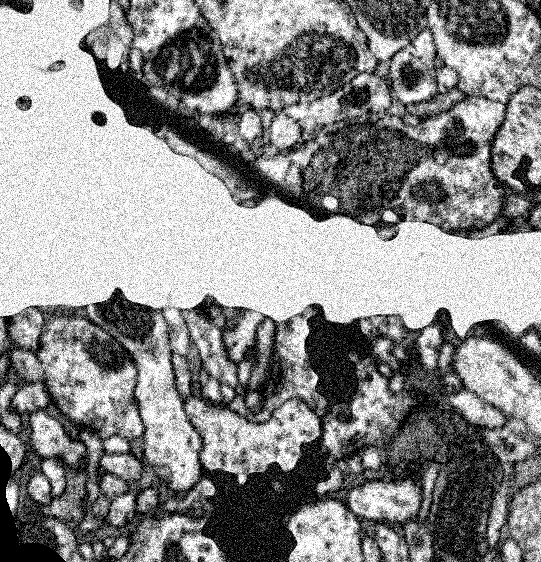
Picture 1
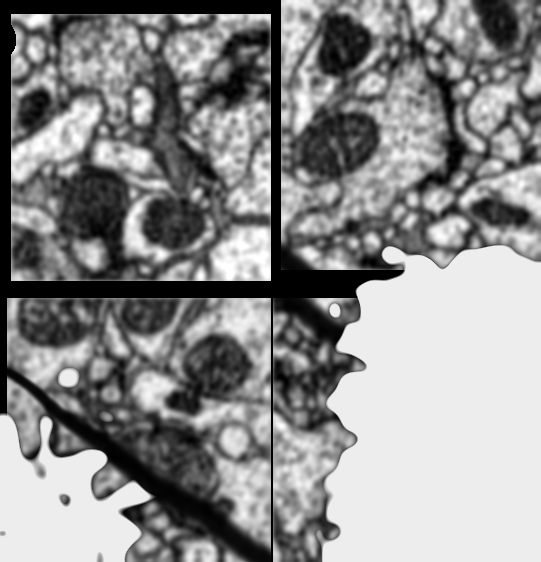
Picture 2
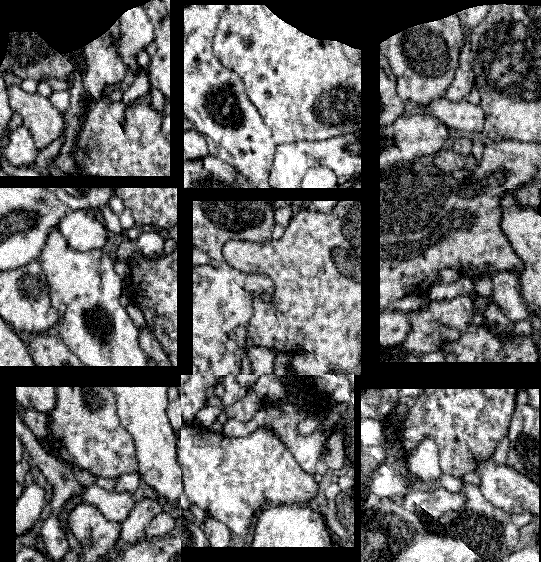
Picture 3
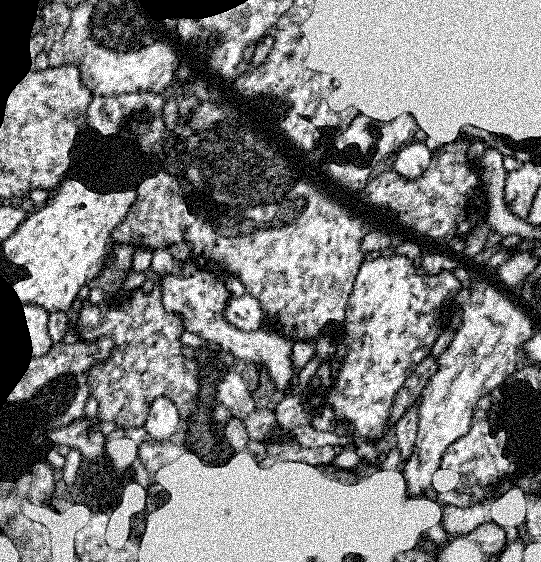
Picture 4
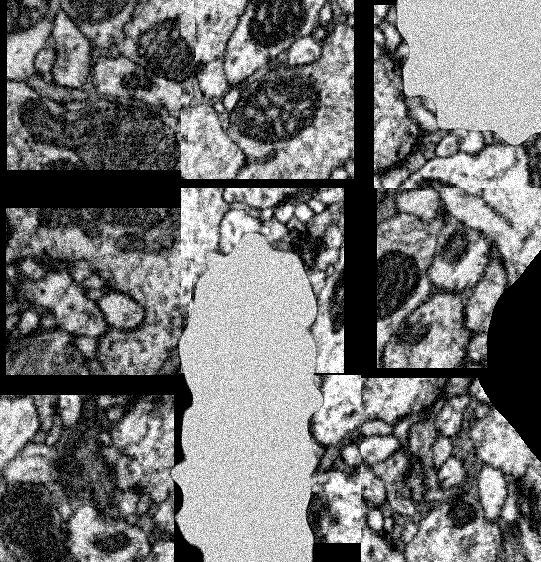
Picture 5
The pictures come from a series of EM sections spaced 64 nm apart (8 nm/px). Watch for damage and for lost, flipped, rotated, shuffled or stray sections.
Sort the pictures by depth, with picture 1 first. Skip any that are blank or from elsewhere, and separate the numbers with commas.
1, 5, 2, 3, 4

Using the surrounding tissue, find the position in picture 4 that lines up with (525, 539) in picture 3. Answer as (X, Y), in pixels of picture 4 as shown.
(53, 482)

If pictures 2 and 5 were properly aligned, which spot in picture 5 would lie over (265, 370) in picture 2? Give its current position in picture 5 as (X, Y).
(205, 27)

